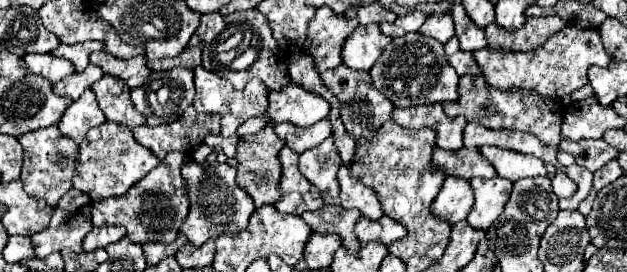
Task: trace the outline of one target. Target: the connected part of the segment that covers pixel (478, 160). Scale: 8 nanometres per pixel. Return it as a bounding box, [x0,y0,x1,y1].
[434,148,494,180]

